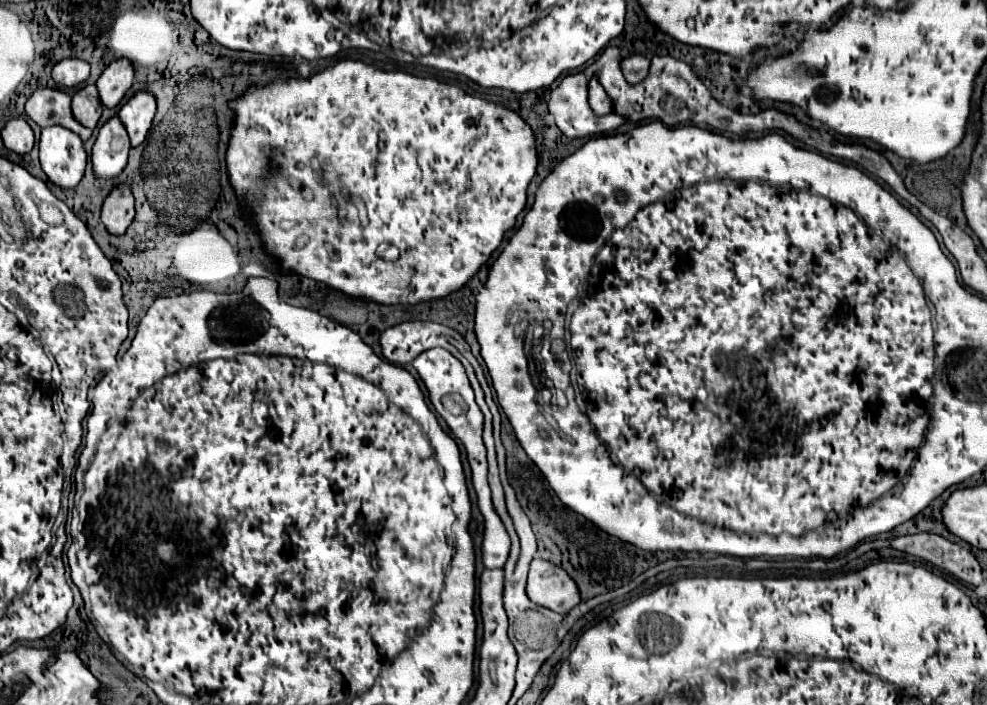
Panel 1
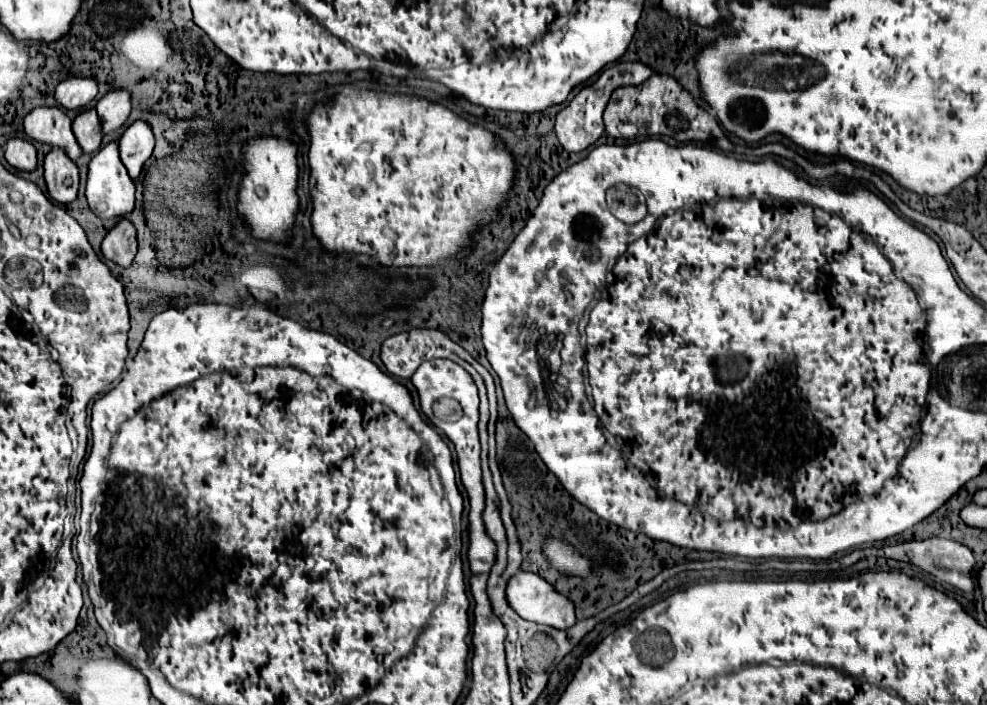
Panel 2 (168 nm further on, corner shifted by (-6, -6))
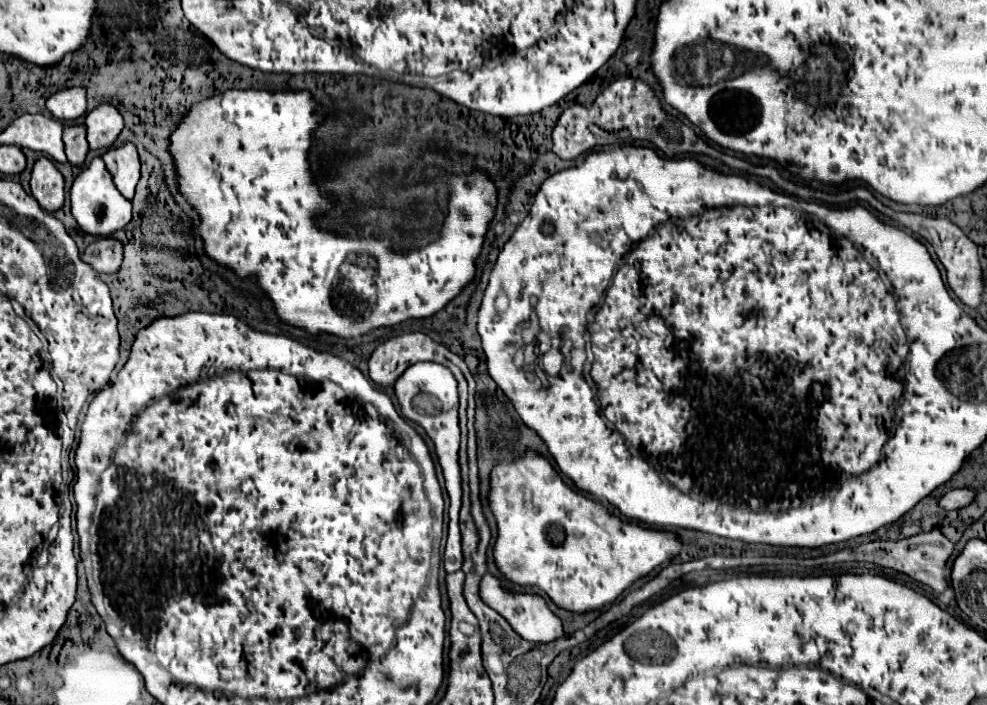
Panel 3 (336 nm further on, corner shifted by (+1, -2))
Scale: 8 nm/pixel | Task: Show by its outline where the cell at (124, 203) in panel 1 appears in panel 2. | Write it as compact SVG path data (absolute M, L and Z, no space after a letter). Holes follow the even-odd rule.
M121 219L103 239L101 255L121 267L129 267L137 253L135 227L129 219Z

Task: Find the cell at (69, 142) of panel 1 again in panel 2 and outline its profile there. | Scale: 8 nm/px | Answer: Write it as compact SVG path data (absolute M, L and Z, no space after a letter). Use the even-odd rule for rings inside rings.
M59 147L45 155L43 169L47 193L61 205L75 201L79 189L79 169L71 159L67 159L67 155L63 155L63 151L59 151Z

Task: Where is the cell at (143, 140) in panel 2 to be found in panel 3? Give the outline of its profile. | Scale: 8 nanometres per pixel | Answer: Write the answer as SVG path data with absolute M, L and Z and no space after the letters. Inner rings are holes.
M126 143L124 147L112 147L102 155L108 171L112 173L114 185L126 197L134 197L134 187L140 179L140 157L134 143Z

